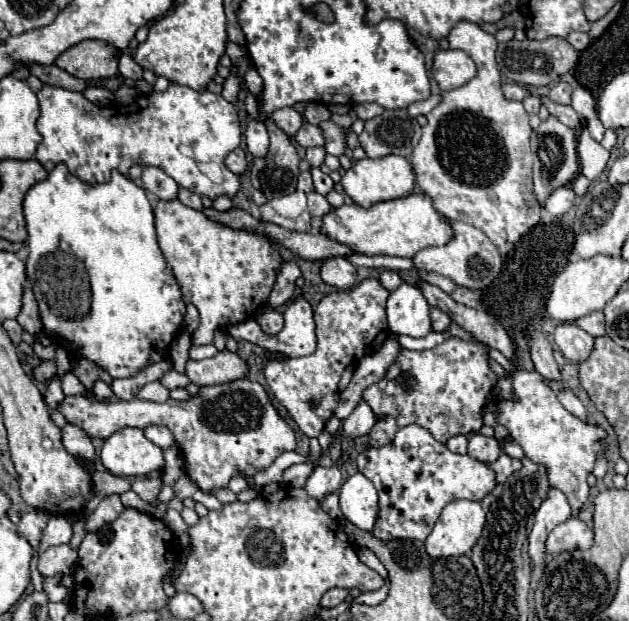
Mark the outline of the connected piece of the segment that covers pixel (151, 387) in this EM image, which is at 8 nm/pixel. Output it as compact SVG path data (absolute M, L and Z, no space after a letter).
M150 382L138 392L138 398L150 402L166 402L170 396L168 396L168 388L164 388L160 382Z

